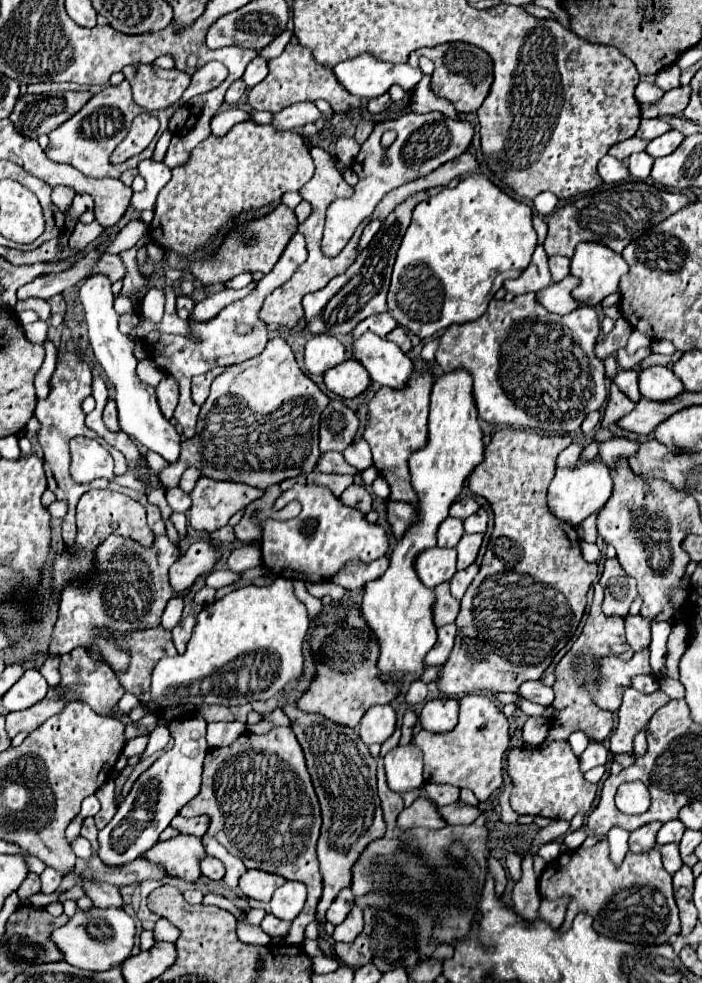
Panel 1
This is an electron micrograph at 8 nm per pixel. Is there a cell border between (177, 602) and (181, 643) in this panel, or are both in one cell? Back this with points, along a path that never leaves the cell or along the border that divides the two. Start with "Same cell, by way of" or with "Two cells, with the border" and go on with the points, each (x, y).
Two cells, with the border (170, 630), (173, 630), (182, 621), (182, 619)

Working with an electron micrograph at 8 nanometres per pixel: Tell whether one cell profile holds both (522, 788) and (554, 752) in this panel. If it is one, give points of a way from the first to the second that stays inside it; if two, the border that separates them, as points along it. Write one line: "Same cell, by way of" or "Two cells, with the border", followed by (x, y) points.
Same cell, by way of (533, 782)

